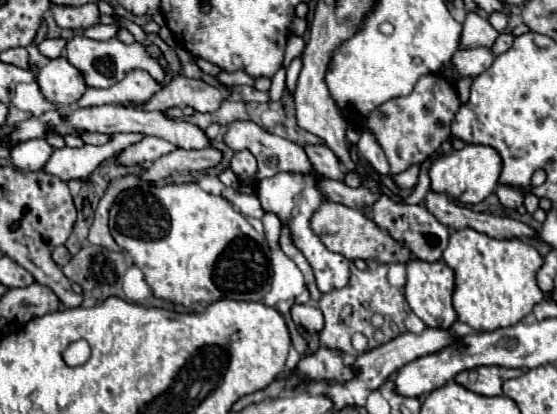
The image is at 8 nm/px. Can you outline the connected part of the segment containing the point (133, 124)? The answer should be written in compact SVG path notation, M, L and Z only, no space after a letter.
M100 105L100 107L78 109L78 111L70 109L70 113L66 113L66 117L62 117L62 113L58 113L58 109L50 109L44 115L32 117L32 119L18 125L18 143L24 143L28 139L44 137L50 129L60 133L60 135L66 135L66 133L74 135L74 133L82 133L82 131L98 131L98 133L108 133L108 135L112 135L112 133L156 135L156 137L162 137L162 139L174 143L178 149L206 149L212 143L206 137L206 133L194 123L188 123L188 121L182 121L182 119L176 121L176 119L166 117L164 113L154 113L154 111L146 113L146 111L124 107L124 105Z

